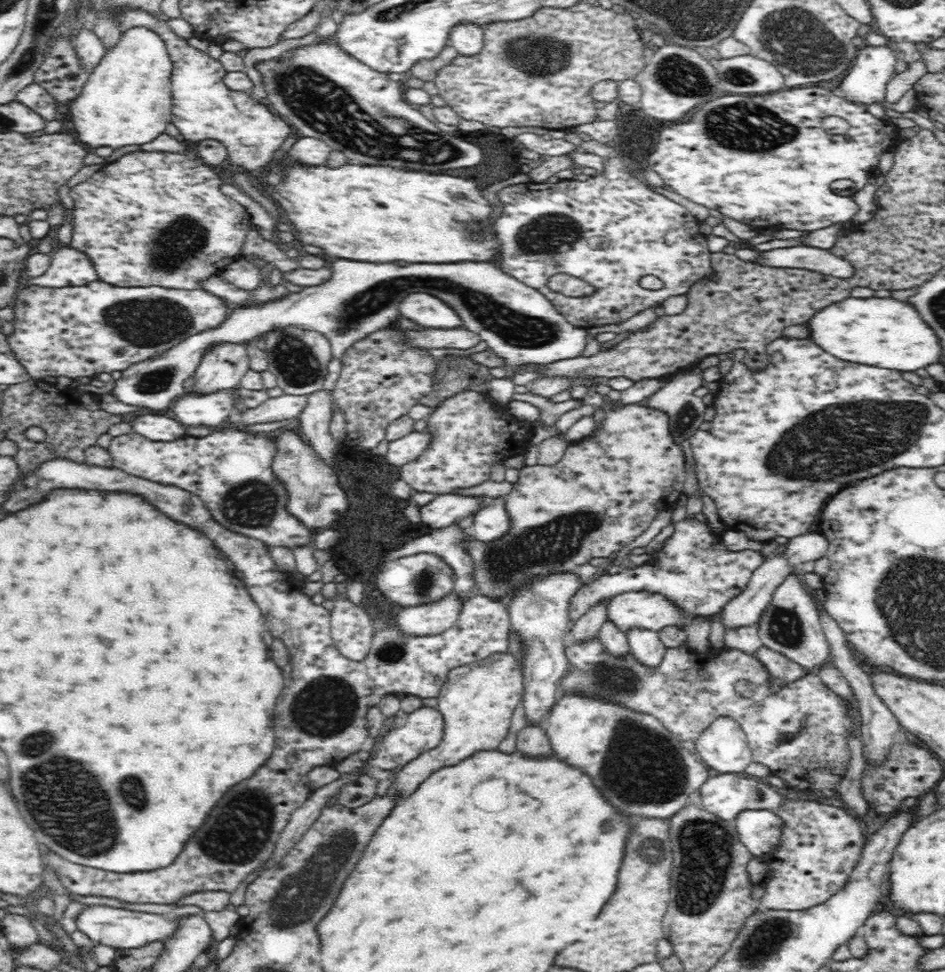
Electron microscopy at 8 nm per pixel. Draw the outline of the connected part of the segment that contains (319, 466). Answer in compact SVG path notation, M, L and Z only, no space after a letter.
M281 430L274 435L274 444L277 452L274 455L274 472L282 476L288 493L288 504L286 510L302 521L309 529L330 527L332 522L346 510L348 502L346 495L339 485L339 480L334 478L335 474L323 464L322 460L314 454L313 450L299 439L298 433L290 430Z

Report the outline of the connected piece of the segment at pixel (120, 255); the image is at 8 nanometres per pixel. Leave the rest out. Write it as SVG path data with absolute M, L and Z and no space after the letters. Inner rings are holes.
M190 146L184 154L142 150L124 154L70 189L74 208L69 247L85 254L97 278L112 286L203 290L202 284L210 276L221 276L224 268L242 257L244 238L252 227L244 206L220 192L222 184L220 174L200 164Z

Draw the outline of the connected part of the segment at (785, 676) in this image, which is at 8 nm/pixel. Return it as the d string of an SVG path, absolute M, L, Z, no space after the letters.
M766 646L760 647L753 656L765 668L771 687L778 688L784 684L794 683L805 674L799 664L791 662L787 656L770 650Z

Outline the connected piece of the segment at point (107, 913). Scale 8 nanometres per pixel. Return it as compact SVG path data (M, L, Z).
M100 905L83 908L76 918L76 924L78 930L90 937L95 944L122 950L158 944L178 932L178 921L170 920L163 915Z

